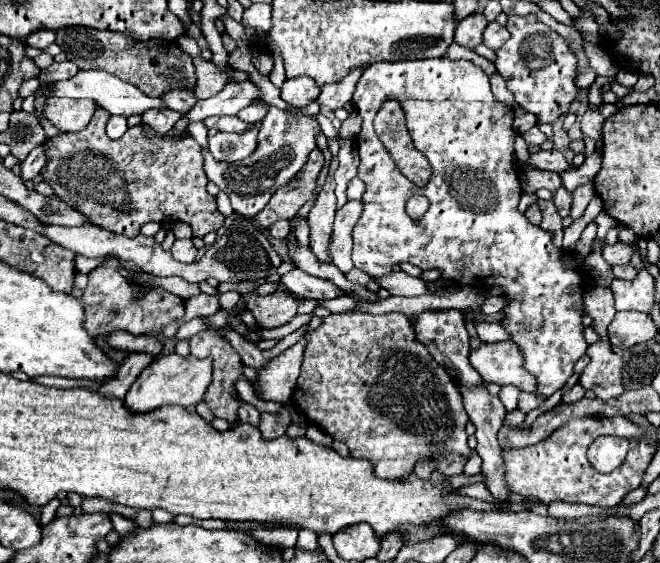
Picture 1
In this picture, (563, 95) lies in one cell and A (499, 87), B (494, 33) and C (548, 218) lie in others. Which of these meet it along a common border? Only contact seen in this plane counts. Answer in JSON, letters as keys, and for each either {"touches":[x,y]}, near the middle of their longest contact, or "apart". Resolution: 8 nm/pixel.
{"A":{"touches":[508,87]},"B":{"touches":[507,40]},"C":"apart"}

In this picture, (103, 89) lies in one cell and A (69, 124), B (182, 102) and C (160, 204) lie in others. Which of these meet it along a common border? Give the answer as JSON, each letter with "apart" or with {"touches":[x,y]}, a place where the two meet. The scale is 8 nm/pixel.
{"A":{"touches":[75,97]},"B":{"touches":[163,101]},"C":{"touches":[104,109]}}

